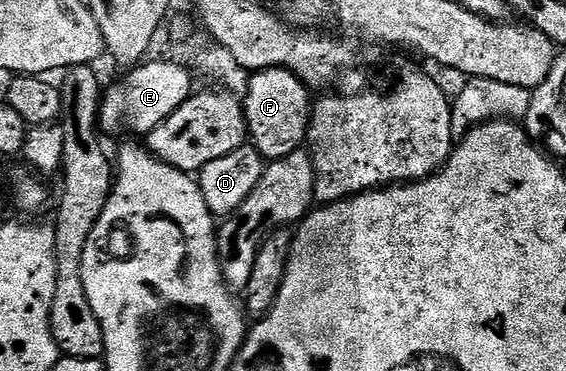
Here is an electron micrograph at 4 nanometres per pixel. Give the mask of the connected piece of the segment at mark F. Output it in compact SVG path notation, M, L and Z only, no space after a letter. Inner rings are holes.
M268 67L265 71L252 72L248 78L249 88L243 94L243 106L247 135L252 146L267 161L302 150L309 134L310 88L284 67Z

